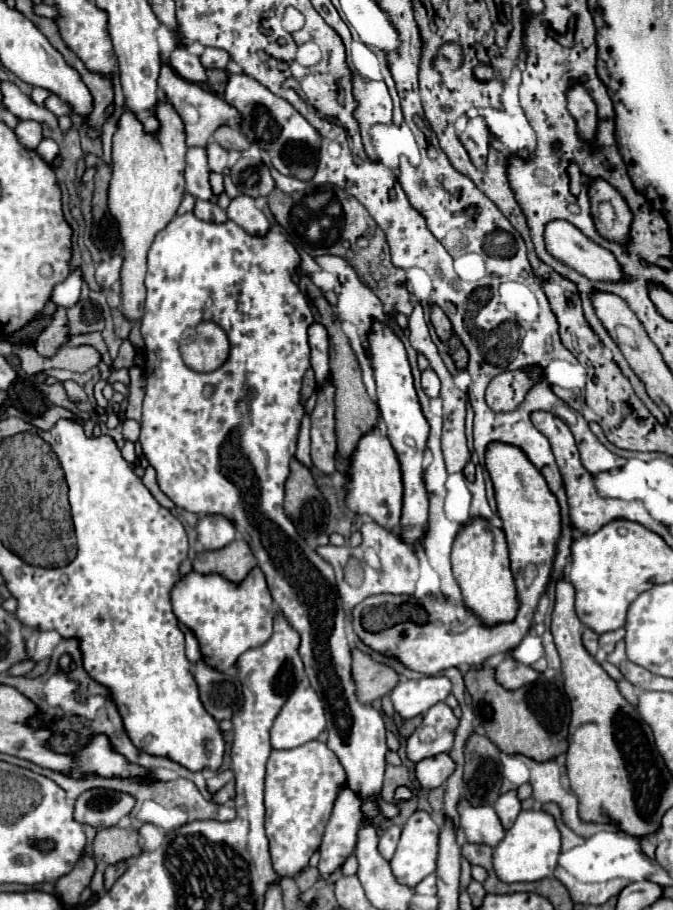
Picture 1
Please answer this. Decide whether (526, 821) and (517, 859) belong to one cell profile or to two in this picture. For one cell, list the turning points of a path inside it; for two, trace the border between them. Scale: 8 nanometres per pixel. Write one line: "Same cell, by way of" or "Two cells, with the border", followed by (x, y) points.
Same cell, by way of (519, 841)

